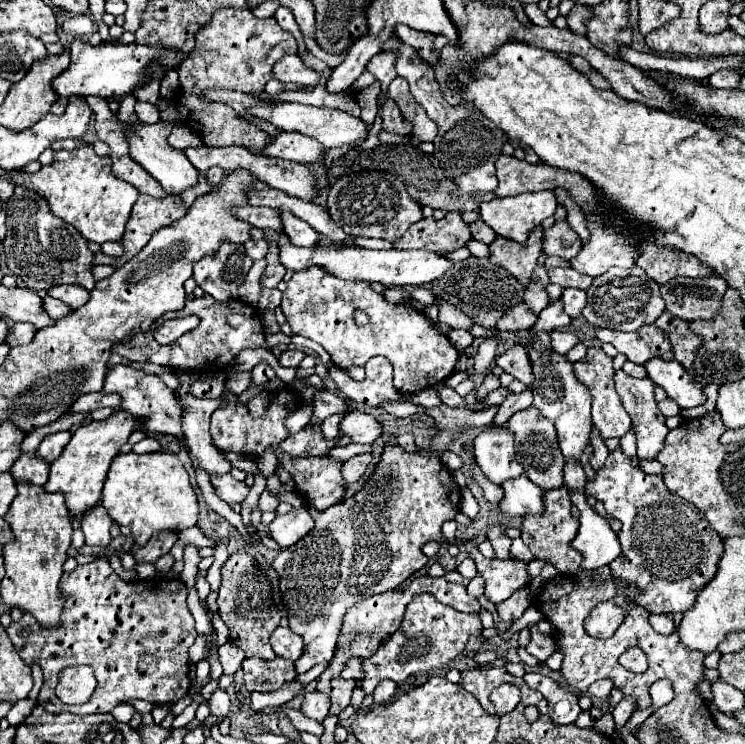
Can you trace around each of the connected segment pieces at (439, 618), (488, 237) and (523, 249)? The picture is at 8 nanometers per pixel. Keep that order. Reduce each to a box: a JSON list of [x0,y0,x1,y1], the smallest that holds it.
[[357,595,481,695],[469,217,497,243],[489,227,543,287]]

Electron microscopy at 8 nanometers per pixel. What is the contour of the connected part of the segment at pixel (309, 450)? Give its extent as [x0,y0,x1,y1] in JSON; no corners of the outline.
[281,427,337,457]

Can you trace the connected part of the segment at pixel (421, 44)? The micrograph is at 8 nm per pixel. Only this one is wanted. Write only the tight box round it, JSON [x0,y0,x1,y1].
[395,25,447,65]

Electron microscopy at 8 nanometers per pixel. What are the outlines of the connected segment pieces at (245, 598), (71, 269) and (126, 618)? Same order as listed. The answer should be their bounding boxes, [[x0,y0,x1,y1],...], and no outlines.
[[217,551,281,661],[3,187,93,291],[7,559,197,713]]

